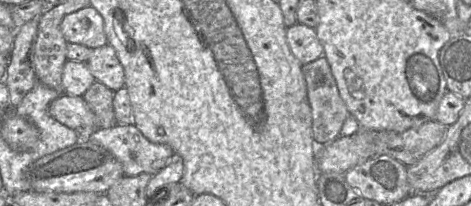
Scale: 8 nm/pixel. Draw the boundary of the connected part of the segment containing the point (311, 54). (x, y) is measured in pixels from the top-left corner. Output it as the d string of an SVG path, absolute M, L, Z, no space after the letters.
M296 23L286 29L286 40L292 54L302 65L323 56L323 47L313 28Z

